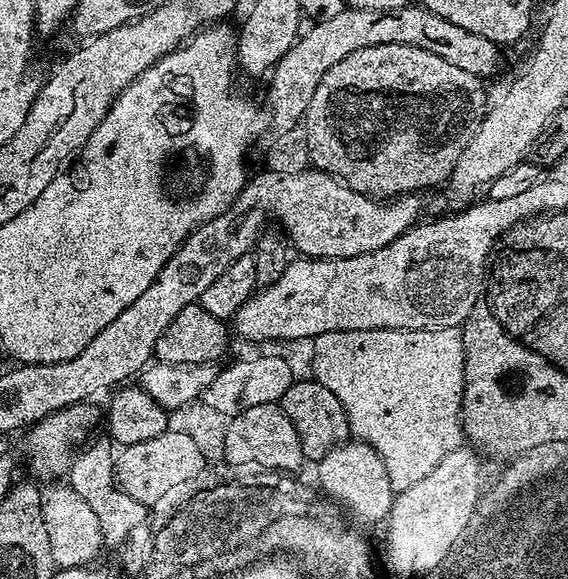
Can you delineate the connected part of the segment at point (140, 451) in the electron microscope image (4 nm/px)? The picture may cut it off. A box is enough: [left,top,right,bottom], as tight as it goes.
[115,431,200,510]

